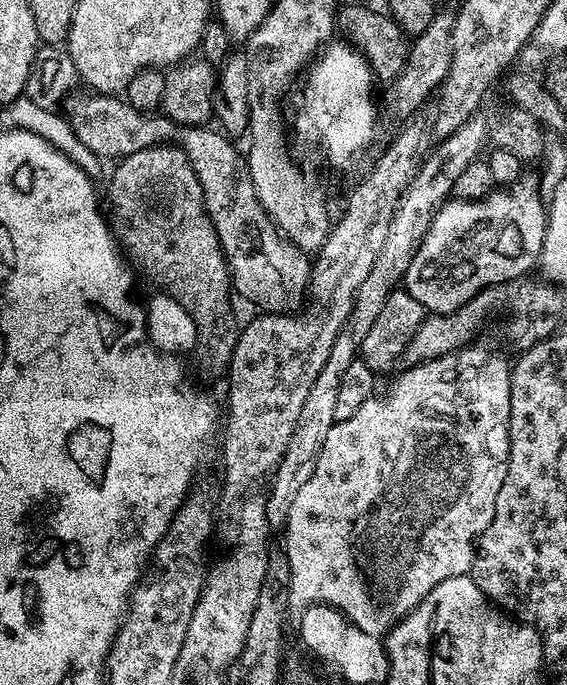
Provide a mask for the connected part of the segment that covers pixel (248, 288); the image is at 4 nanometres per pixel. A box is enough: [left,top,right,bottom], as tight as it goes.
[66,94,302,311]

